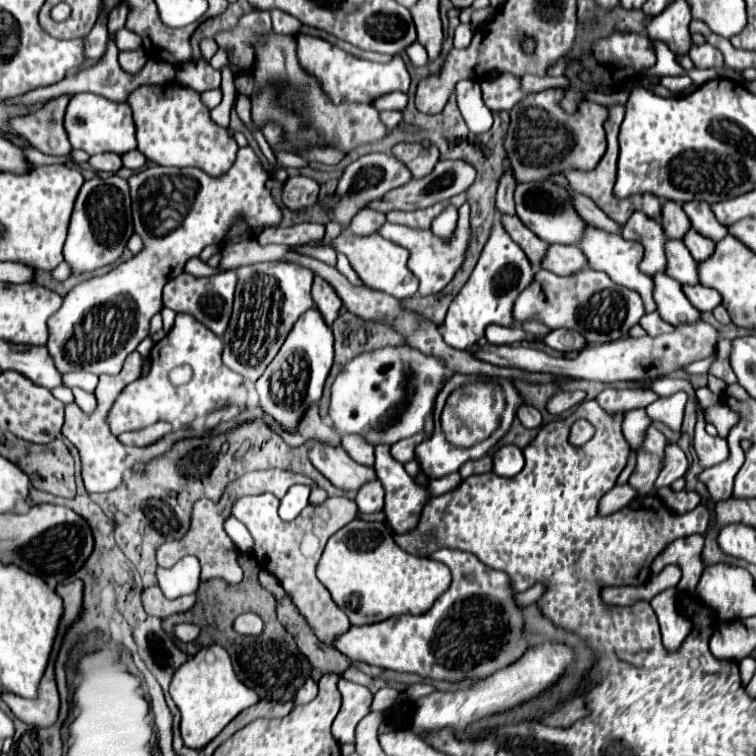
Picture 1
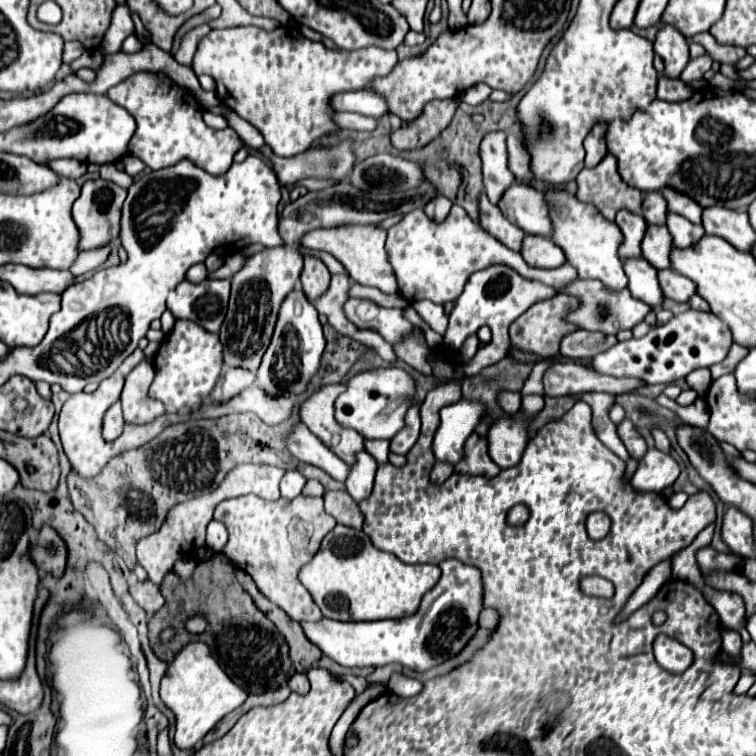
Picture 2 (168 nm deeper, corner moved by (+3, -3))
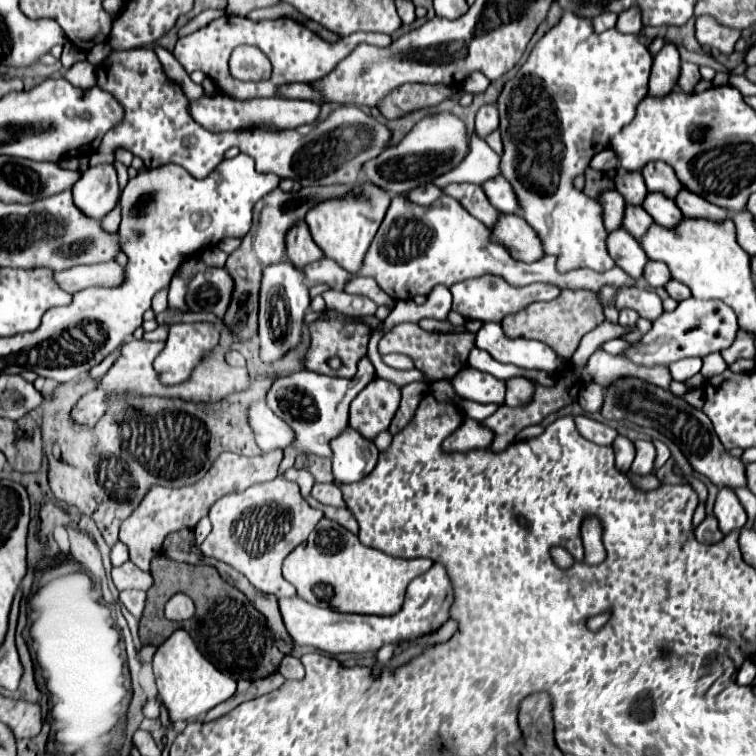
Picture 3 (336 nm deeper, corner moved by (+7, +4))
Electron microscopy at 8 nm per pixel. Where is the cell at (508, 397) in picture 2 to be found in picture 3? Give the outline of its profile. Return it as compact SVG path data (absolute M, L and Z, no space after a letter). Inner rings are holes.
M473 367L459 371L451 379L451 385L459 399L471 399L477 403L497 403L497 405L503 405L505 399L505 381L499 381L493 375L477 371Z

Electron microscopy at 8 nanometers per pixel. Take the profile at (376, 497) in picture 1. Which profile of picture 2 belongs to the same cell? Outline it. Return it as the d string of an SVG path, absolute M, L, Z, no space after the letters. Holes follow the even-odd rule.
M359 452L357 462L351 466L349 478L345 482L347 492L351 494L355 502L363 502L365 496L371 496L373 482L375 482L375 470L377 470L377 462L367 452Z

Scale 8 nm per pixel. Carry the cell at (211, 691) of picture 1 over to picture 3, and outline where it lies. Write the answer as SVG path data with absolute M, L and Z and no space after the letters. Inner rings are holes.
M175 631L153 655L153 673L159 699L167 707L171 721L197 721L215 705L227 701L235 693L235 681L215 669L195 647L193 639L183 631Z

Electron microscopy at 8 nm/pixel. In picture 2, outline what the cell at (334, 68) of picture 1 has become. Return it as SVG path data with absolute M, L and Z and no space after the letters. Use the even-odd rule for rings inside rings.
M255 26L211 30L203 38L203 42L199 42L197 54L193 58L195 74L209 74L217 82L217 98L227 108L237 112L243 120L253 124L261 132L265 144L273 150L273 154L281 158L291 158L309 150L311 144L321 136L337 136L339 126L333 120L335 112L315 112L315 108L333 108L331 96L347 90L363 90L371 84L371 80L387 76L395 68L395 64L395 50L383 50L377 46L369 46L355 52L329 50L321 42L305 38L293 26L279 26L273 32L265 32Z

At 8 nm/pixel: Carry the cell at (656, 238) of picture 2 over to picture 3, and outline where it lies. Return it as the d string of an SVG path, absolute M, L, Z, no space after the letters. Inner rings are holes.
M627 205L627 213L623 215L623 227L635 239L641 239L651 223L653 223L653 219L649 217L649 213L643 207L639 207L639 205Z

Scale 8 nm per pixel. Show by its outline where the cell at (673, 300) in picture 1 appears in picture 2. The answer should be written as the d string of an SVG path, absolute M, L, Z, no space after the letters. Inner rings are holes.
M639 258L639 260L625 260L625 274L629 278L629 290L635 298L643 300L645 304L651 304L651 308L663 308L663 292L659 286L659 278L657 278L657 270L651 268L651 264L647 264L647 260Z

